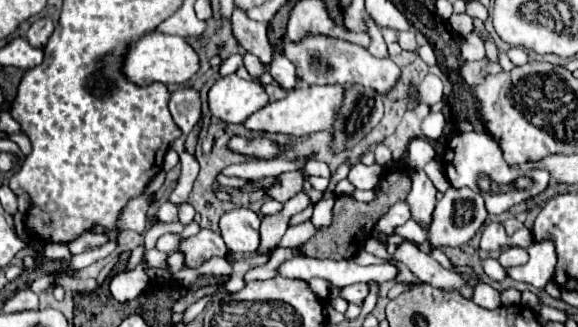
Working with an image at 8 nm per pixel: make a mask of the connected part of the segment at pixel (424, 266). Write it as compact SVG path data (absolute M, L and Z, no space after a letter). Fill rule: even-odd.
M412 242L400 244L398 250L394 252L394 260L406 264L420 282L426 282L426 284L430 284L434 288L448 290L448 292L456 290L456 292L460 292L468 300L474 294L474 288L462 276L442 268L432 256L420 252Z

